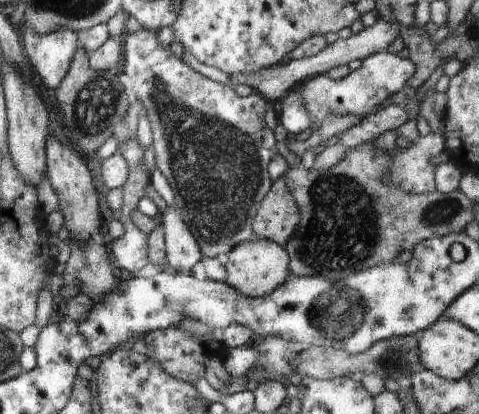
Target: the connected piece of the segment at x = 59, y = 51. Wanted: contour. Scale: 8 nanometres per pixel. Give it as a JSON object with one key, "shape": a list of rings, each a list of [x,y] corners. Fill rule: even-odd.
{"shape":[[[59,28],[45,36],[26,29],[22,48],[45,87],[56,89],[67,75],[77,43],[77,33],[67,28]]]}

